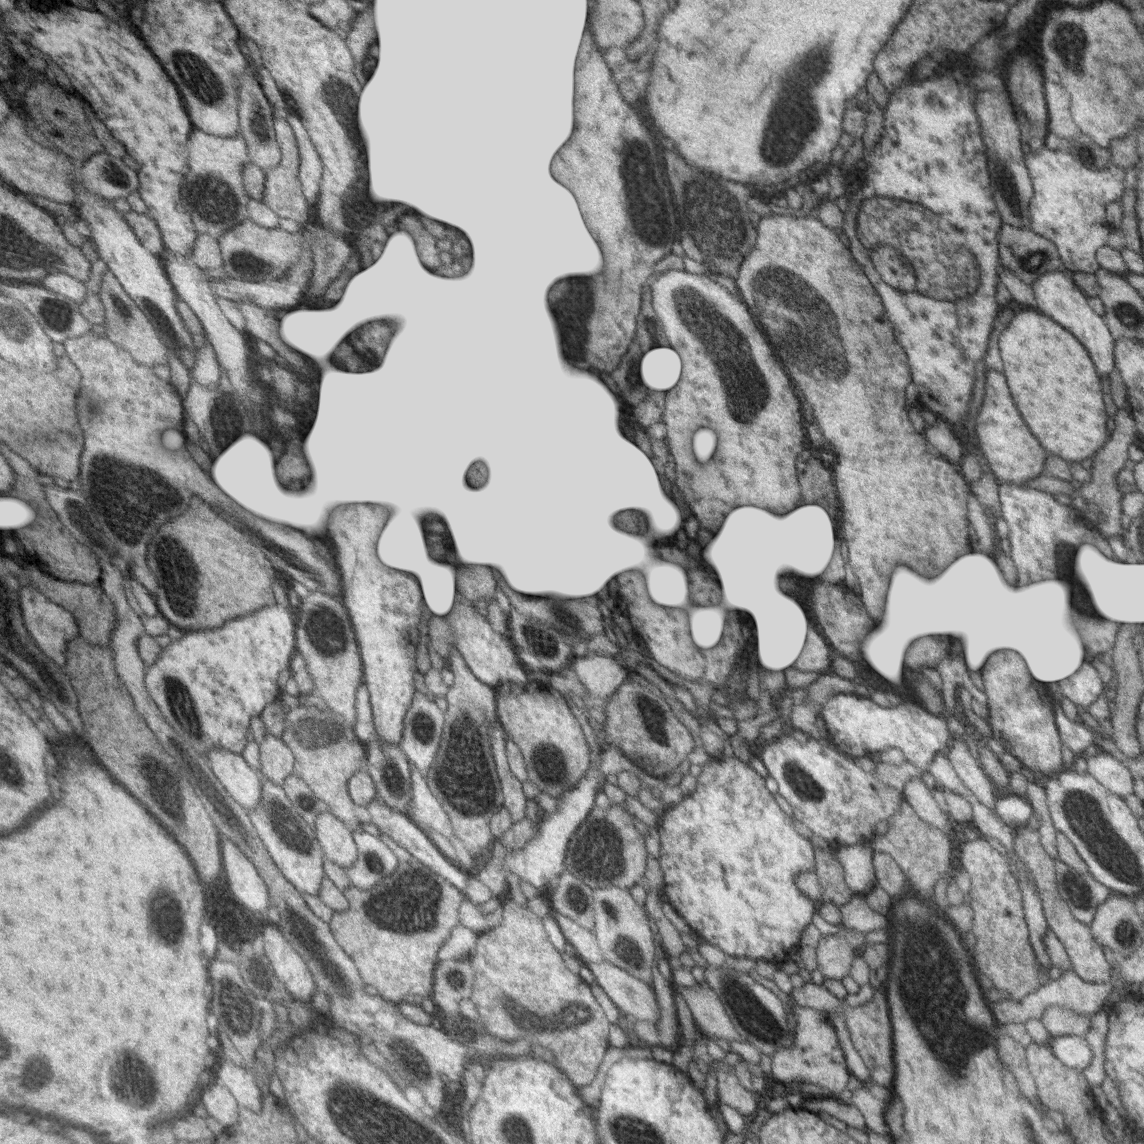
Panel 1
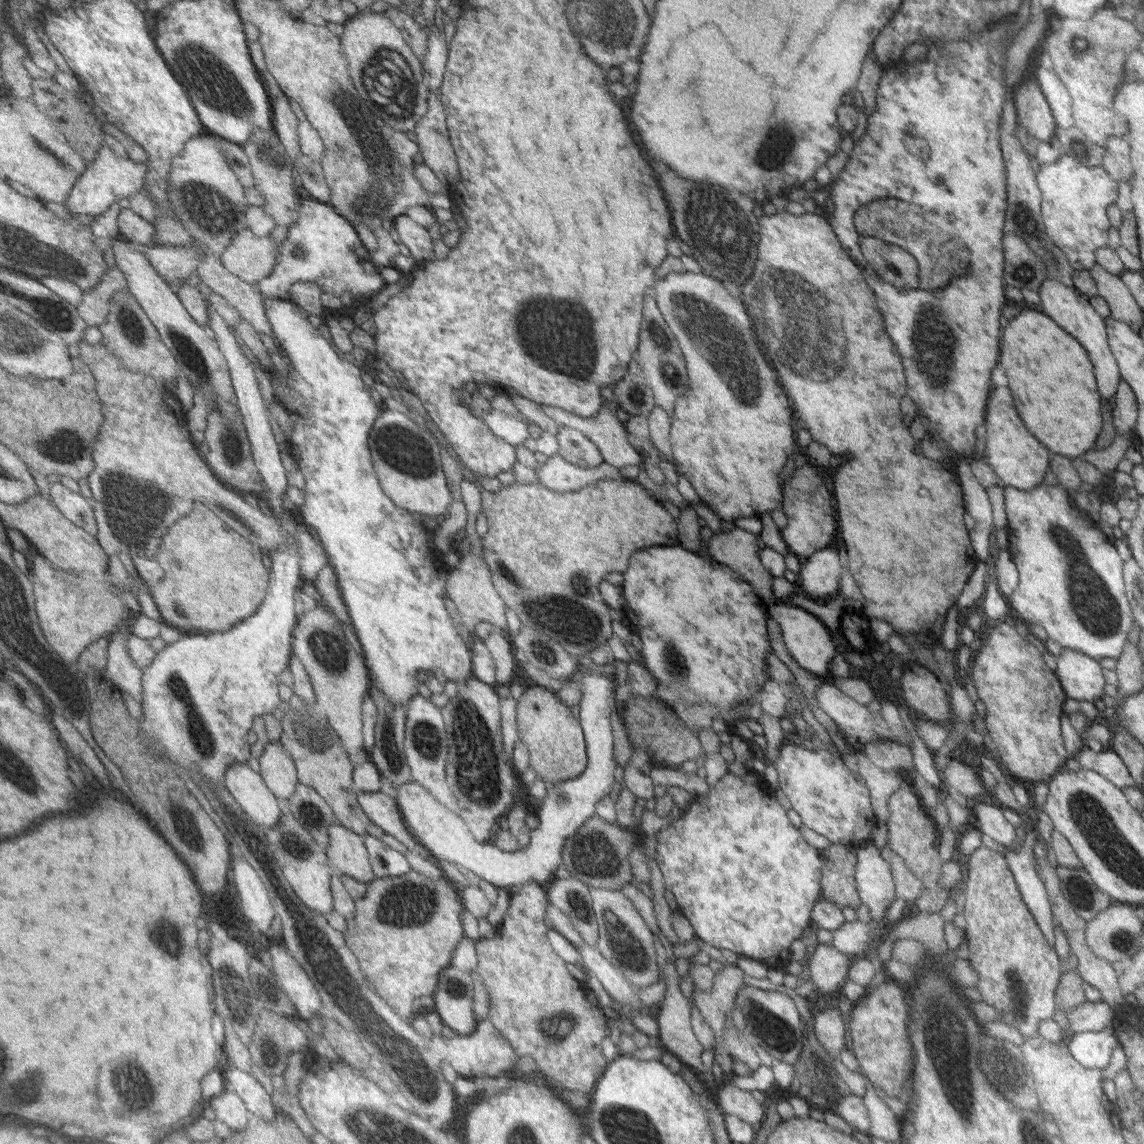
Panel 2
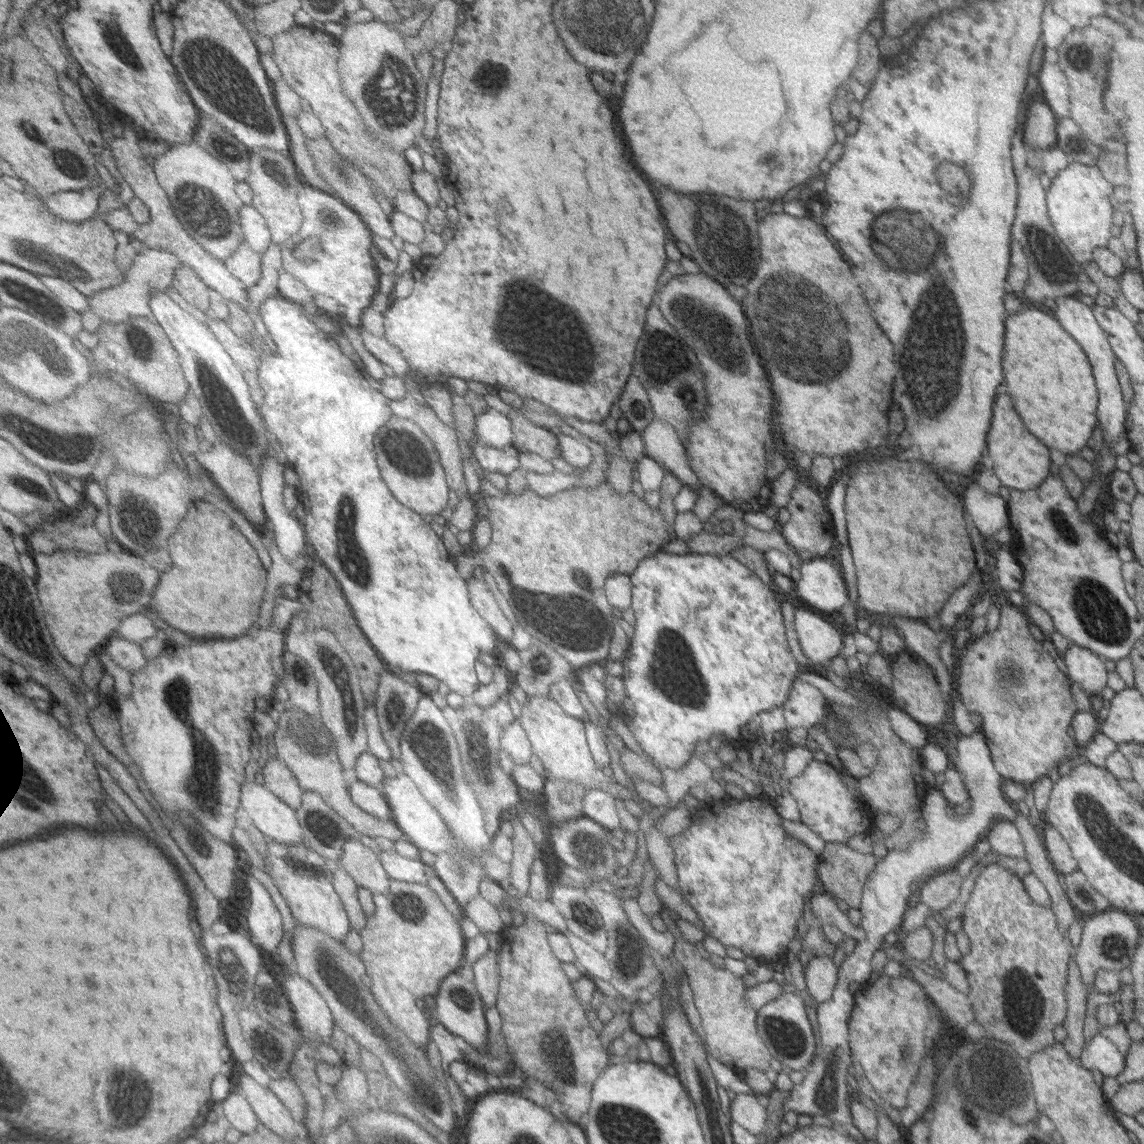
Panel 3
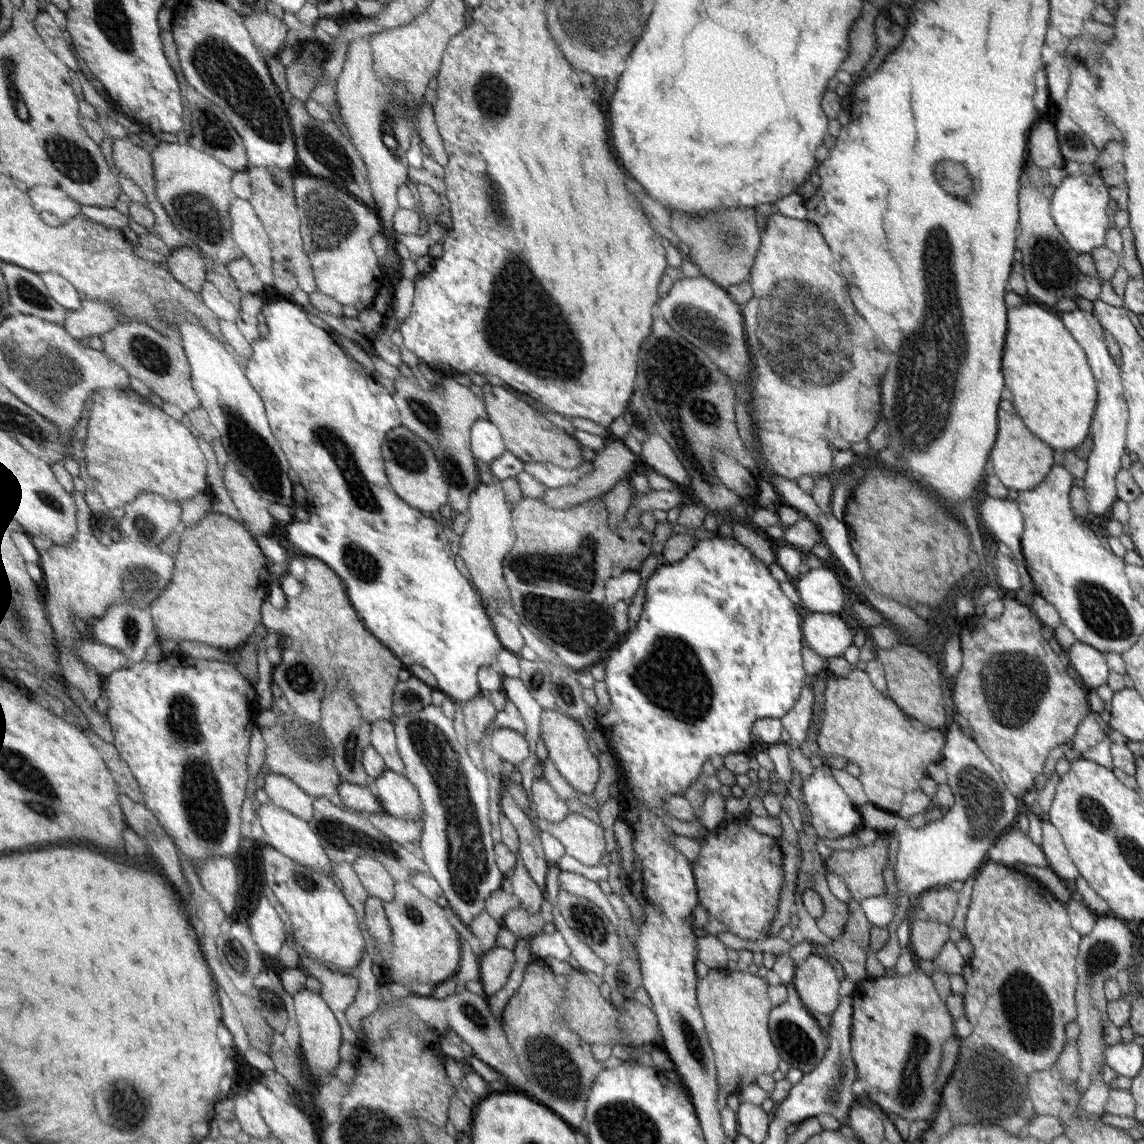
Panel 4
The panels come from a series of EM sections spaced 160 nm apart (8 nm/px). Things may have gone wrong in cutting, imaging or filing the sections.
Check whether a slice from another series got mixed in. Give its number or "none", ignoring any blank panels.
none

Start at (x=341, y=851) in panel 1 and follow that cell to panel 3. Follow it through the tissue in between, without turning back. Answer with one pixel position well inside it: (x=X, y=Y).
(x=358, y=859)

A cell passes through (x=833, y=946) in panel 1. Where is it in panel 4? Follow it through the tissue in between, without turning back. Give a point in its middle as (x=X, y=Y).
(x=815, y=984)

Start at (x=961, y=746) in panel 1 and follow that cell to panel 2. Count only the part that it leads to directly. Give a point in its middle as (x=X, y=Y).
(x=962, y=777)

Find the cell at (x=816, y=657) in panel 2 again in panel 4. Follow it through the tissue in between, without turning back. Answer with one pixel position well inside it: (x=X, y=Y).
(x=828, y=637)

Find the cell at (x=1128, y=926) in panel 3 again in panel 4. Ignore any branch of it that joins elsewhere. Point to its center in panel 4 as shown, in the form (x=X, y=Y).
(x=1107, y=950)

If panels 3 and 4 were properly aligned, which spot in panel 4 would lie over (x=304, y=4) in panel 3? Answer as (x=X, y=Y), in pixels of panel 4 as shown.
(x=304, y=4)

